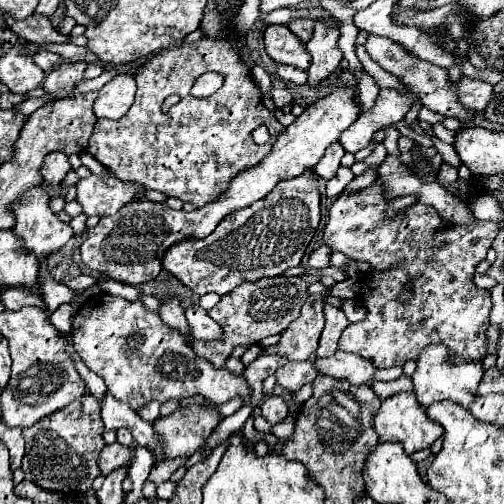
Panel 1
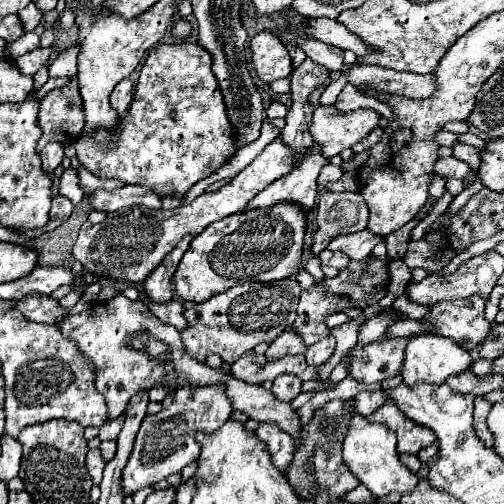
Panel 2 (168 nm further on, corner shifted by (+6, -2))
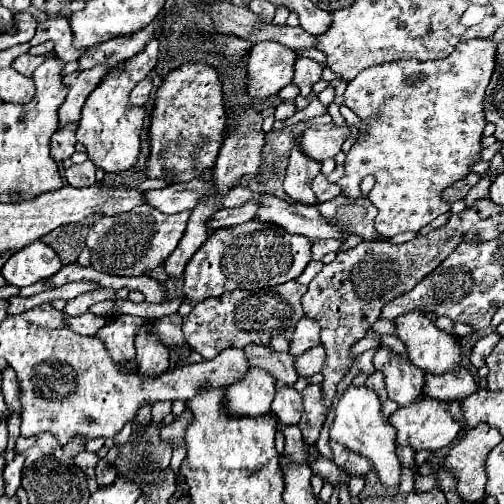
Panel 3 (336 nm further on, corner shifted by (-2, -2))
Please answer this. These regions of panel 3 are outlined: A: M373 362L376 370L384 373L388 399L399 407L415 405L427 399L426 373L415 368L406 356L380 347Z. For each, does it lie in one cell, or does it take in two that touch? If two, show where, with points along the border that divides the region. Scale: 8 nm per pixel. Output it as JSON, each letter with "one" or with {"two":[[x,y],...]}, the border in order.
{"A":"one"}

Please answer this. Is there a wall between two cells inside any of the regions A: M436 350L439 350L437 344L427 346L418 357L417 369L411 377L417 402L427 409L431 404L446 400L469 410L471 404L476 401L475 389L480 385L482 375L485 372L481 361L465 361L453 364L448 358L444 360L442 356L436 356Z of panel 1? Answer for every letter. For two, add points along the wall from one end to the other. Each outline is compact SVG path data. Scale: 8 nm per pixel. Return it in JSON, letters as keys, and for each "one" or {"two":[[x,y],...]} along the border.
{"A":"one"}

